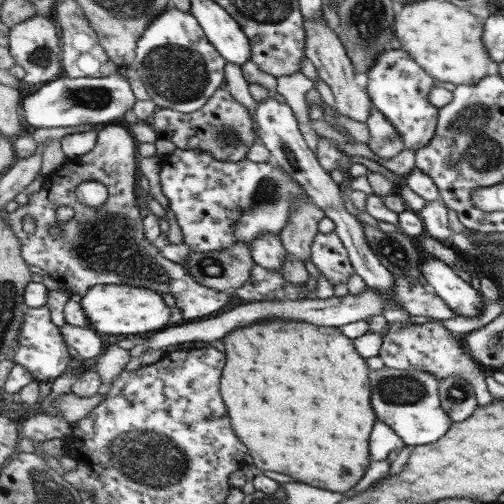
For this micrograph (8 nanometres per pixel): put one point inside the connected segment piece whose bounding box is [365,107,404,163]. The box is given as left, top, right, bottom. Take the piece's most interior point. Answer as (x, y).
(384, 142)

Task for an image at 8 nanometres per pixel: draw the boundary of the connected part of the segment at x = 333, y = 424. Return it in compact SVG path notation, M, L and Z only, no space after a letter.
M271 320L271 322L257 322L251 326L245 326L241 330L233 330L231 334L225 336L225 350L227 350L227 368L222 372L222 397L230 412L234 431L239 432L239 438L243 444L247 444L247 452L253 459L254 468L260 471L283 472L283 474L293 476L299 482L305 480L305 484L309 484L309 486L331 490L331 492L345 492L351 486L355 486L363 476L363 468L367 466L367 456L369 456L367 454L367 438L369 438L376 418L370 405L370 384L368 381L370 370L365 364L365 359L361 358L353 348L353 341L345 337L337 327Z

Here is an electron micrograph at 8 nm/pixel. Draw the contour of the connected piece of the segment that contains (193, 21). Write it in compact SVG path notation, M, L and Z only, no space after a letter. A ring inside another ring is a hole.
M171 4L167 12L146 29L138 44L136 71L142 76L150 98L160 109L183 113L206 107L215 91L225 86L227 60L211 44L197 18Z

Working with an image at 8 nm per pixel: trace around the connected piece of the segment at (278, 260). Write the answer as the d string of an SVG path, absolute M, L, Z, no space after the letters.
M275 233L259 235L251 244L252 258L269 270L281 271L288 256L282 238Z

